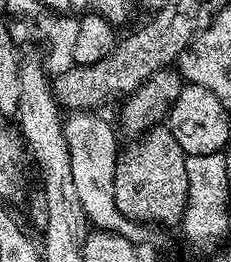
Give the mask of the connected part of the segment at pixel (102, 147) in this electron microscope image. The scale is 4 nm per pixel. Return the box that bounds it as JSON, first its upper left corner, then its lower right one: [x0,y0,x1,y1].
[64,110,134,237]

